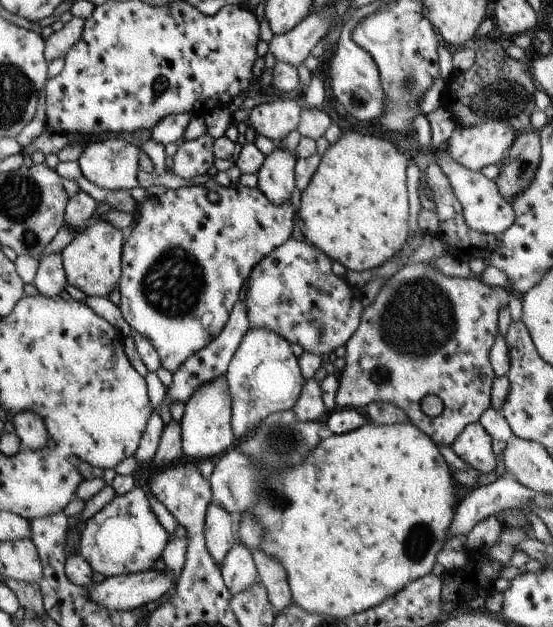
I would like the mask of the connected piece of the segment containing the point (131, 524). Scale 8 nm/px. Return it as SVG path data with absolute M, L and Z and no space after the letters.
M133 486L130 491L116 495L104 508L85 520L79 530L77 552L93 571L104 577L113 577L154 569L169 540L168 533L150 511L144 492L140 487Z

